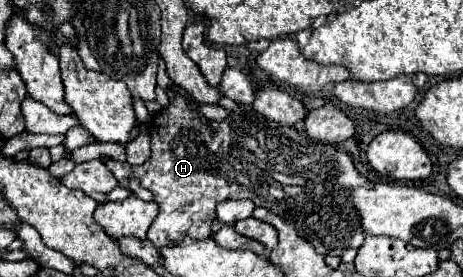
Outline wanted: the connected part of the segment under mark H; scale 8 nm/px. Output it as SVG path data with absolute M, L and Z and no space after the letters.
M183 96L169 98L169 106L163 108L151 126L151 158L143 166L129 166L117 160L109 160L107 168L115 174L117 180L135 176L143 188L153 192L153 200L159 204L159 216L151 224L147 232L147 240L155 244L155 248L179 244L181 238L191 236L195 240L203 240L211 236L211 222L215 220L215 206L221 200L229 198L247 198L253 200L255 206L269 208L273 214L279 214L285 222L295 226L297 234L311 242L315 250L323 256L333 254L341 256L347 248L359 248L365 240L363 228L359 224L359 214L351 200L347 198L349 188L371 186L371 182L357 172L351 162L351 156L337 150L331 144L315 142L307 138L305 130L299 126L283 126L273 120L263 118L253 108L241 106L243 112L231 112L227 120L213 122L211 126L203 126L203 122L195 116L195 110Z

